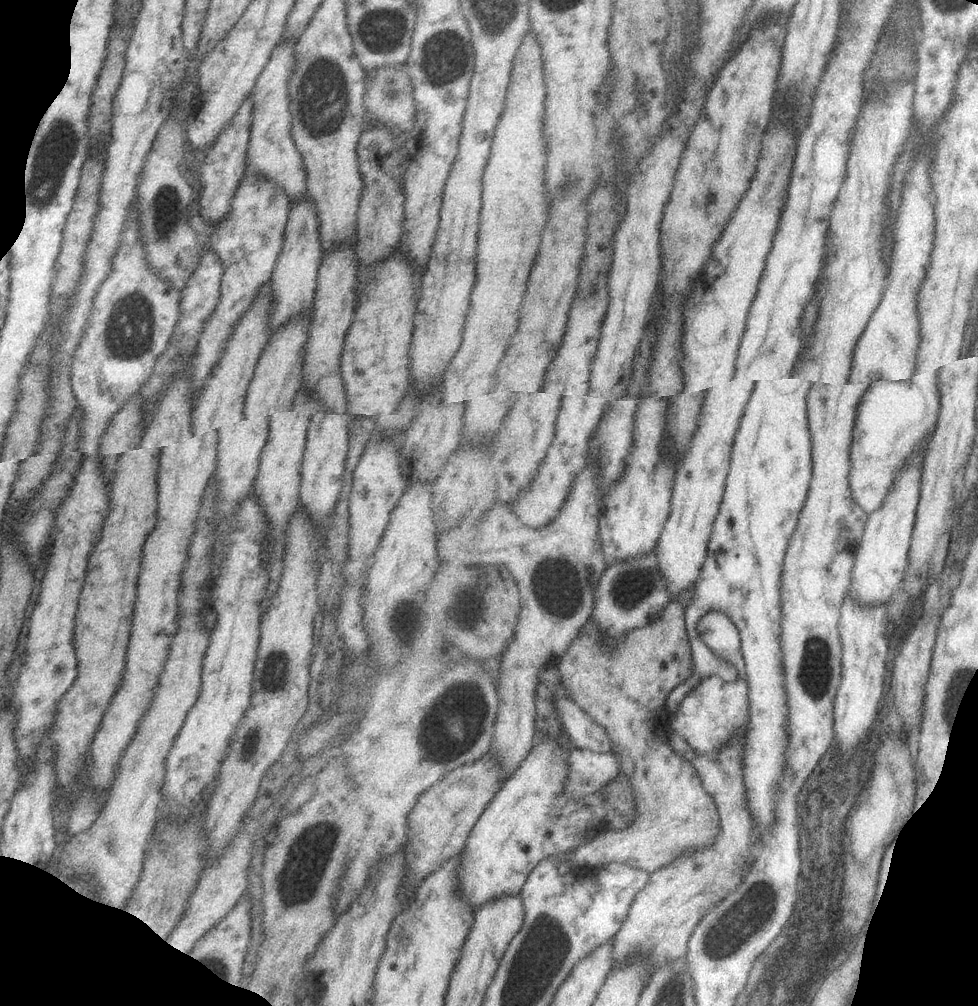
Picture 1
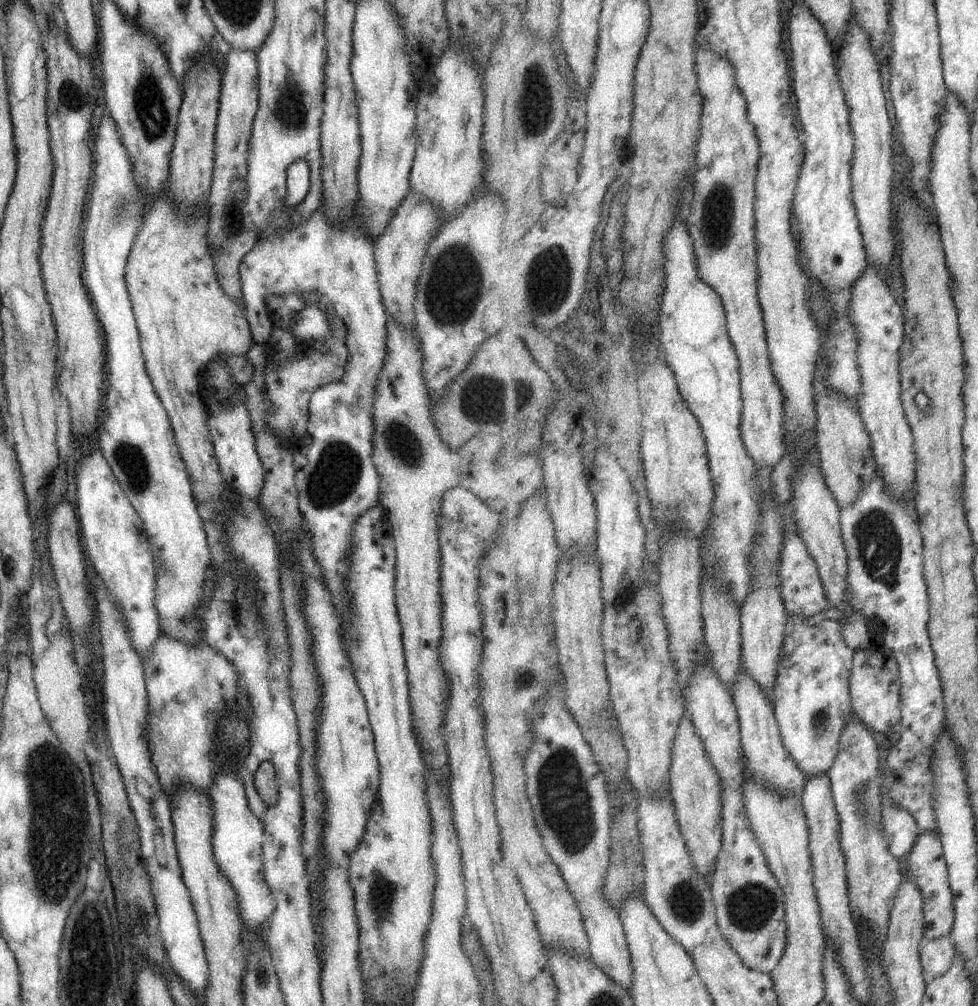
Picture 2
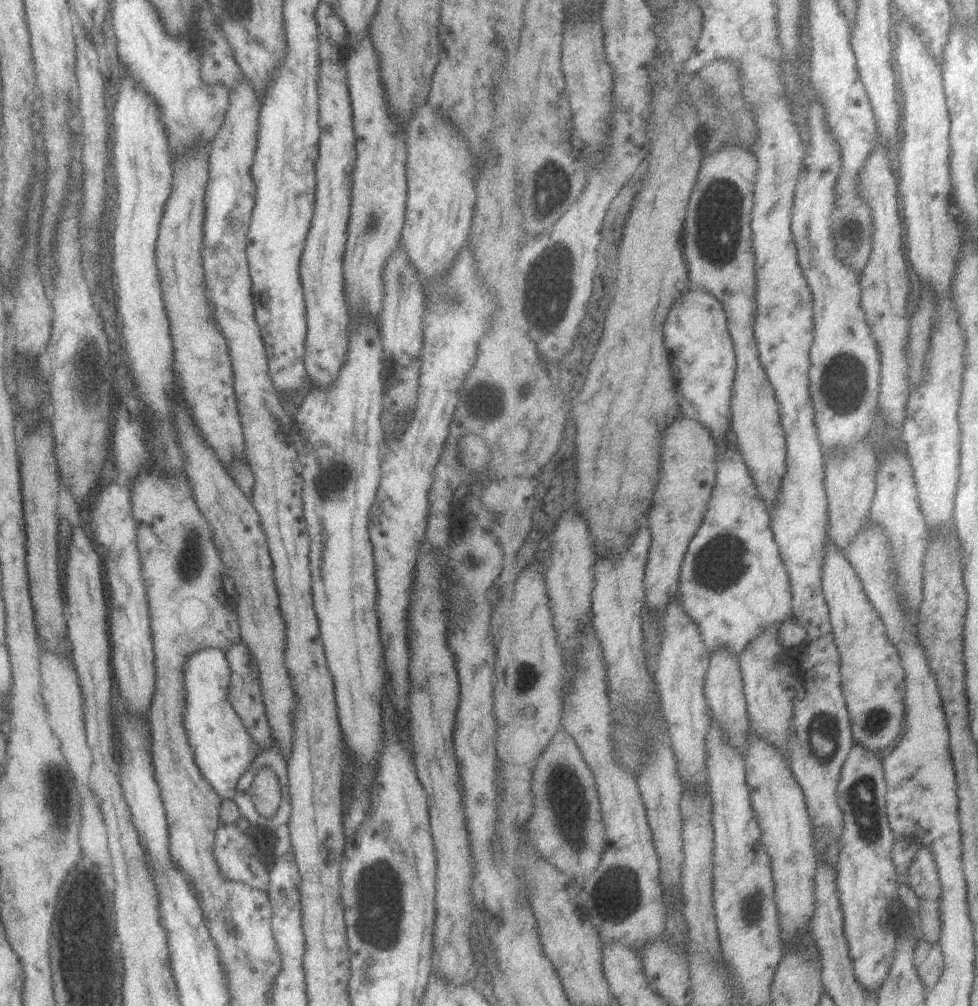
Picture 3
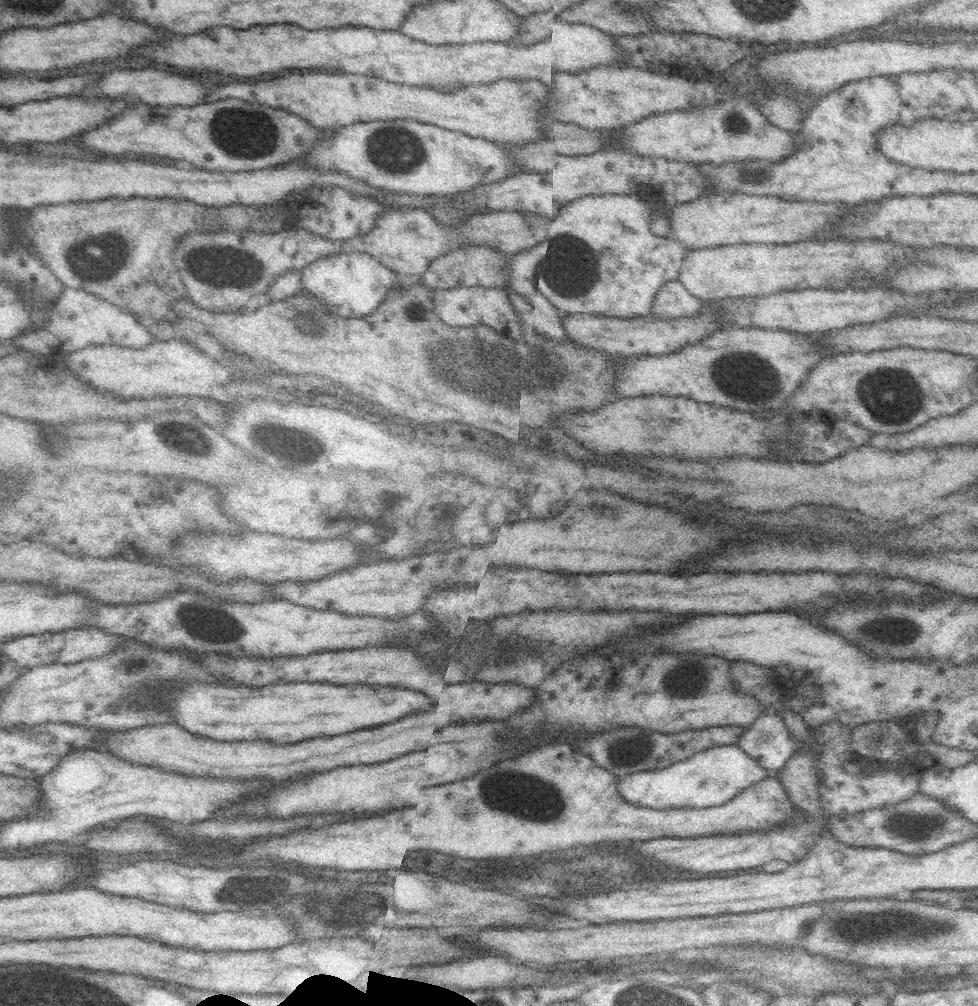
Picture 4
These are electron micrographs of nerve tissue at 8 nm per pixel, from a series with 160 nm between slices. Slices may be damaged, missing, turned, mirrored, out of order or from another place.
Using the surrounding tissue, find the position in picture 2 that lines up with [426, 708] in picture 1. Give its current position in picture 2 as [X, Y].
[482, 284]

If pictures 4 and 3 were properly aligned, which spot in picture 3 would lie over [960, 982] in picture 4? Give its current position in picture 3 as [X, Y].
[34, 1005]

